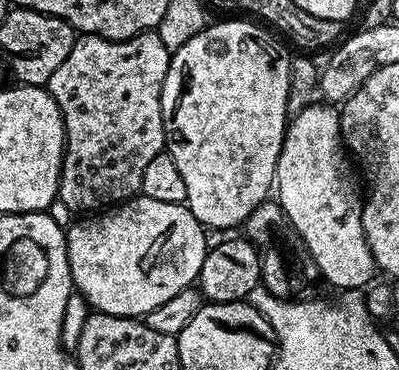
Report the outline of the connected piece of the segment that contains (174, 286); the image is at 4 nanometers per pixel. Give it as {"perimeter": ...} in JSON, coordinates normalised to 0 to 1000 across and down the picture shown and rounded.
{"perimeter":[[[341,530],[211,589],[218,589],[211,600],[180,597],[163,622],[168,689],[185,781],[216,805],[221,830],[246,846],[306,859],[366,854],[393,832],[393,822],[414,822],[414,811],[444,800],[444,789],[496,754],[521,676],[506,635],[509,608],[479,581],[466,554],[414,551],[404,541]]]}

